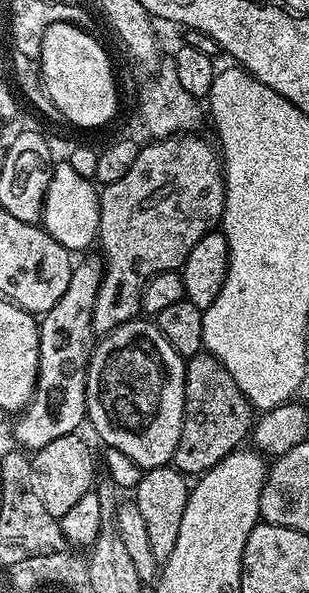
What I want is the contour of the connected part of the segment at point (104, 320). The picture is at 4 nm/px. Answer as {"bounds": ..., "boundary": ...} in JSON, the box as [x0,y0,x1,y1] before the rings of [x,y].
{"bounds":[93,131,227,335],"boundary":[[[192,131],[148,140],[148,145],[140,148],[133,167],[129,167],[129,175],[125,175],[125,179],[117,179],[117,183],[102,186],[97,245],[103,248],[101,260],[104,267],[97,299],[93,303],[93,331],[96,335],[109,334],[121,327],[121,323],[136,320],[147,280],[170,269],[182,270],[189,251],[193,251],[193,243],[207,233],[216,232],[222,222],[227,187],[223,183],[221,153],[214,144],[211,146],[199,135]]]}

